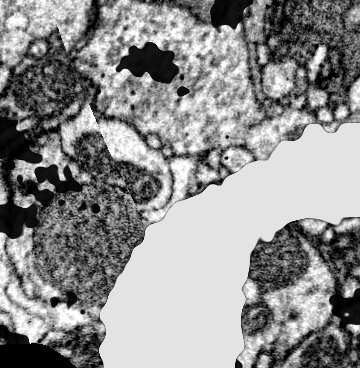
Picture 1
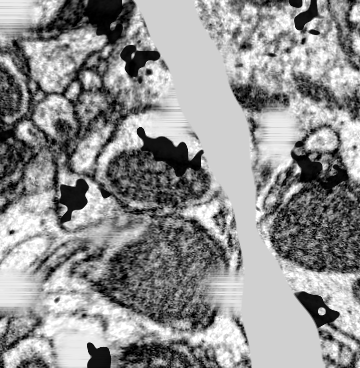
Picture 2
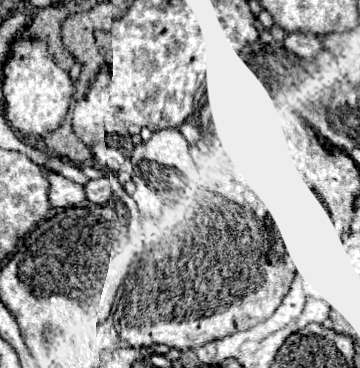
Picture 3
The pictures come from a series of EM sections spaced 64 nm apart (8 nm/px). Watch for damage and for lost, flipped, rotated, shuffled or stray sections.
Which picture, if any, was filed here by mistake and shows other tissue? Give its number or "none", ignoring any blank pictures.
none

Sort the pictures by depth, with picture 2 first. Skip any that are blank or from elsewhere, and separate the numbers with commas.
2, 1, 3

